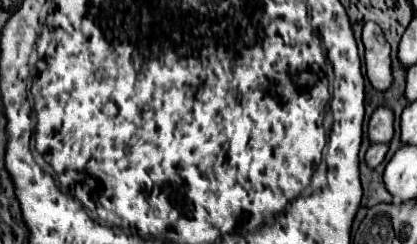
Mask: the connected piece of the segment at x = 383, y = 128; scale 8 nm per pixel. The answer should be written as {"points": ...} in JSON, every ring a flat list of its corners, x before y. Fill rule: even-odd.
{"points":[[378,107,368,121,368,141,370,143,388,143,394,135,394,115,386,107]]}

